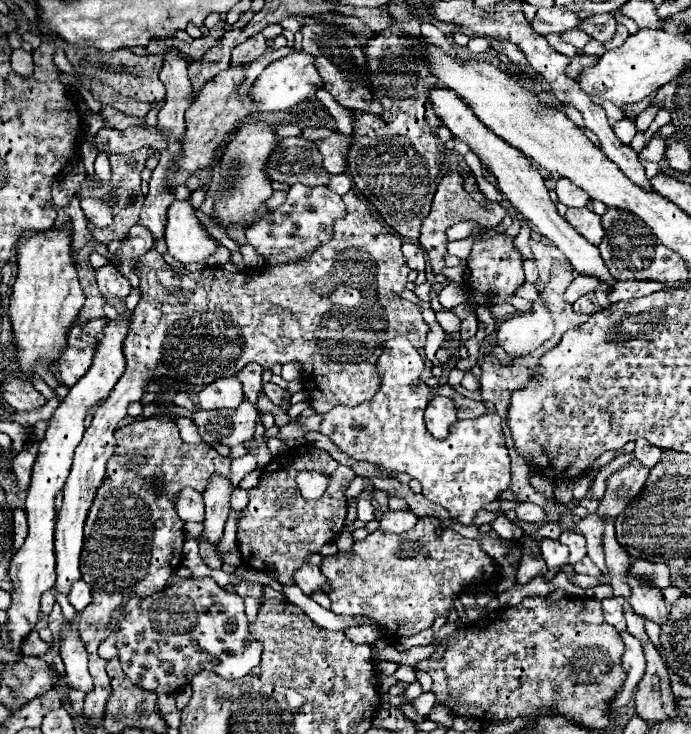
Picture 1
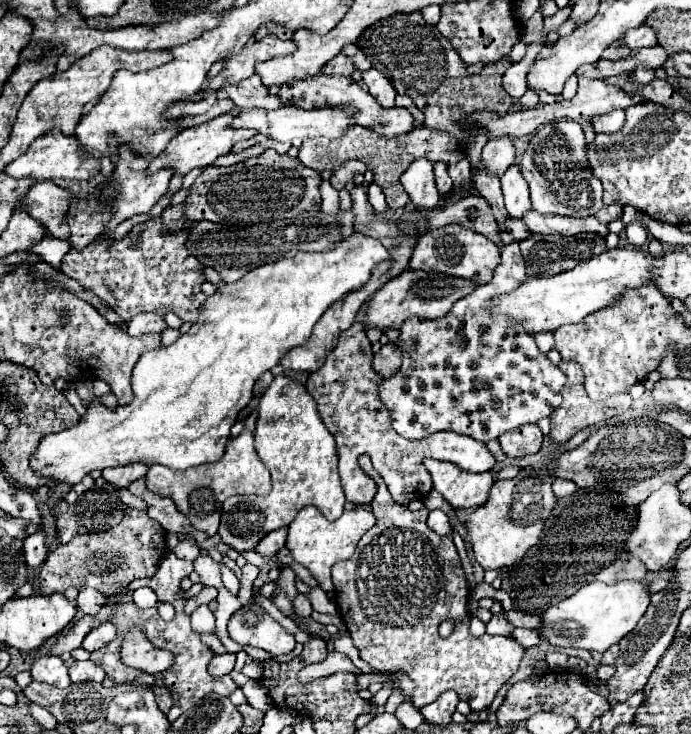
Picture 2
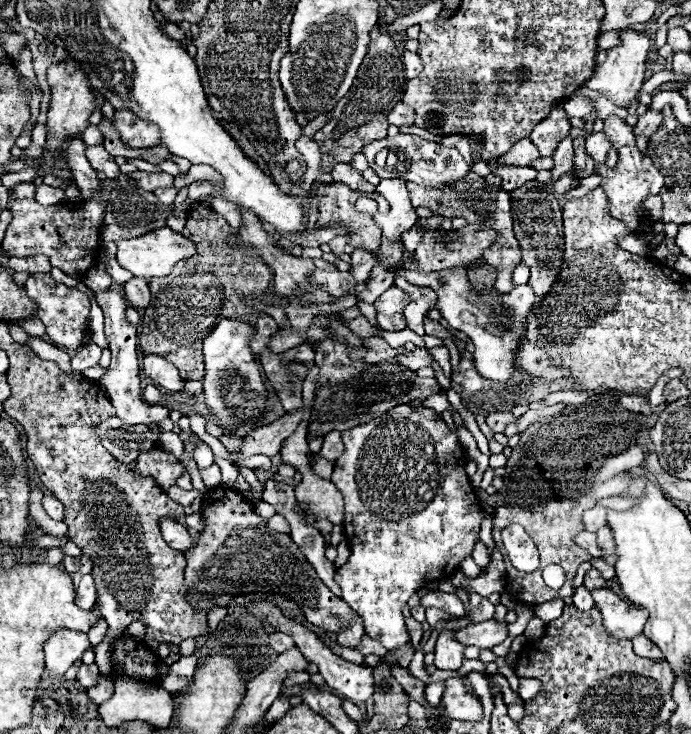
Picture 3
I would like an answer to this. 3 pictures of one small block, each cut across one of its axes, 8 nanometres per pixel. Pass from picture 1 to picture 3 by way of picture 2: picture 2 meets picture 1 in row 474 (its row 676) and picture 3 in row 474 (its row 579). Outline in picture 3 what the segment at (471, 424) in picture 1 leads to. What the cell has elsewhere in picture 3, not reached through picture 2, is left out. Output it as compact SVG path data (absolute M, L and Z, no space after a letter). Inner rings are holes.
M400 404L374 422L354 426L342 432L344 452L334 462L332 482L344 496L344 538L350 546L350 558L334 574L348 602L364 620L366 634L384 648L408 644L410 634L404 624L402 608L408 598L424 584L446 580L458 572L460 562L472 554L478 542L480 524L486 512L478 506L474 488L464 472L466 452L458 438L432 408L412 408Z

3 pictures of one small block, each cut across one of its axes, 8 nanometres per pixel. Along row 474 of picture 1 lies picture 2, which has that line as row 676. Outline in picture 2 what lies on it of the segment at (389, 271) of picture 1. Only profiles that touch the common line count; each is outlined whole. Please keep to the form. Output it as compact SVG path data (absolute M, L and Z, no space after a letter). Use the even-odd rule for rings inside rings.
M92 660L72 662L72 666L68 668L68 674L70 674L72 682L86 682L86 680L102 682L104 680L104 670L100 666L96 666Z

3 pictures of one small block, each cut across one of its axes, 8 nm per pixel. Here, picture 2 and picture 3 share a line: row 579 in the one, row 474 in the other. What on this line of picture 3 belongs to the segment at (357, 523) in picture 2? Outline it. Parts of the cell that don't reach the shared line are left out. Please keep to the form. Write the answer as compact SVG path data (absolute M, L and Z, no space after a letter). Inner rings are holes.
M318 458L314 464L312 464L312 472L320 478L326 478L330 480L330 474L332 474L332 462L326 460L326 458Z

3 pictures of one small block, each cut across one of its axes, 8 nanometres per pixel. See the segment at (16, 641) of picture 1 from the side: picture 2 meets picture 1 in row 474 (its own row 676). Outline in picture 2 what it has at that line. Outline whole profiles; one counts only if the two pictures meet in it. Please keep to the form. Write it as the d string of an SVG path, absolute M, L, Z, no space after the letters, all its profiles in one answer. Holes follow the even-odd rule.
M42 656L32 664L32 678L38 682L52 684L56 688L68 688L68 668L58 656Z

